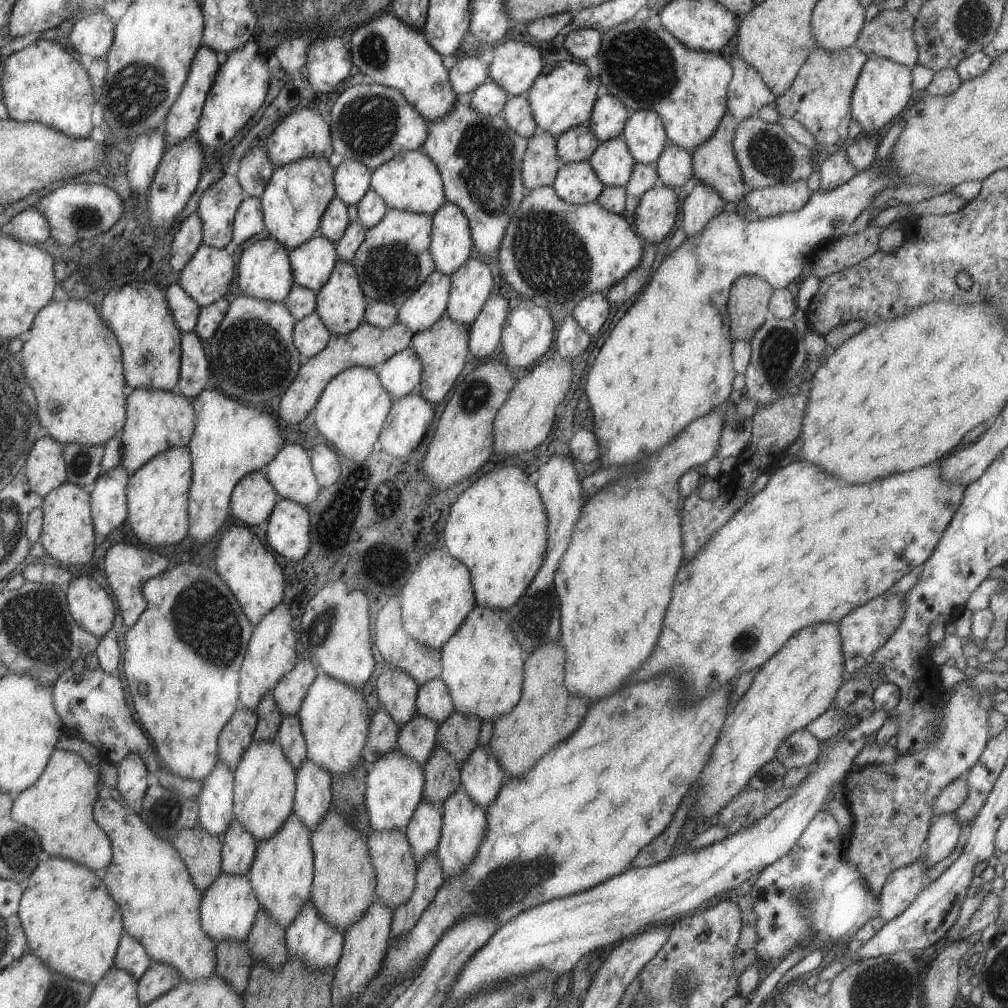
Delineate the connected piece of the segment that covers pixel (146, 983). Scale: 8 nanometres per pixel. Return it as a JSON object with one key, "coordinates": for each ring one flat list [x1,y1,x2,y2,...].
{"coordinates":[[154,961,137,980,139,1001,142,1006,146,1006,166,991,178,986,178,983,182,980,180,971,175,966]]}

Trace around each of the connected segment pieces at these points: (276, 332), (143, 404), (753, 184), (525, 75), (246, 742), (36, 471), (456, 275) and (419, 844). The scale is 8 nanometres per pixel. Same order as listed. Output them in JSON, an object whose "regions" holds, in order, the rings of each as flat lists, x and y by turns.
{"regions":[[[244,293,236,296,220,322,217,331,208,340,210,344,211,373,216,376,219,388,229,397,240,399,248,404,268,402,284,391,294,382,298,369,305,359,293,341,295,318,284,303,265,301]],[[157,388,129,389,127,419,123,426,121,465,134,474,145,462,172,447,188,447,195,429,195,408,191,399,177,390]],[[759,116,748,117,739,124,733,147,743,179,750,190,797,180,806,181,813,172,811,150,786,133,780,123,768,123]],[[515,39,495,46,494,57,489,64,490,80,504,87,510,96,526,94,543,70,540,48]],[[240,705,220,731,218,737,219,758,233,771,238,766,243,752,254,741,257,722,257,712]],[[50,435,38,439,29,451,24,472,36,494,44,498,67,480,63,444]],[[470,257,451,274,446,314,452,320,470,326,491,295,494,272,490,262]],[[424,798,416,807,408,823,406,836,417,864,432,851,436,851,443,827,443,814,438,805]]]}

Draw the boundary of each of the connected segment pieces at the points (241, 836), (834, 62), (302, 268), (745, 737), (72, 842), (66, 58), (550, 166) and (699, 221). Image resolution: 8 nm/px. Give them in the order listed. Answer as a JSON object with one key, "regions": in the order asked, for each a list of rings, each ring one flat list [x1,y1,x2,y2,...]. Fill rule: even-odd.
{"regions":[[[235,818,222,835,222,871,231,875,248,875,256,856,257,840]],[[854,45,839,51,813,47,806,62,800,67,792,86,775,100,780,116,792,117,812,133,819,147,845,146,851,140,848,125,853,118,852,93,867,56]],[[322,234,292,249,289,257,295,284,316,292,328,282,339,259,336,244]],[[839,622,814,623,797,630,785,643,767,660,755,674,751,686,738,700,732,714,725,718,722,730,713,746,711,757,702,769,699,780,693,784,692,791,702,787,698,801,690,809,690,816,701,818,720,814,725,804,738,793,748,790,747,784,754,773,769,760,775,757,779,744,794,731,805,729,815,718,834,705,838,689,847,679,844,668,845,656,842,648]],[[54,749,40,778,37,778,36,782,33,782,32,786,26,790,14,794,12,818,18,824,22,822,28,828,34,828,42,840,42,848,50,856,69,858,91,868,93,871,98,870,98,872,103,873,111,863,113,852,110,838,94,820,93,808,99,799,98,792,100,792,98,782,100,782,98,769,84,761,80,753]],[[38,39,20,51,14,51,4,63,3,102,9,110,9,117,20,122,40,121,44,125,73,136,74,138,90,137,92,123,92,106,96,103,90,75,80,61,76,61,56,40]],[[538,130,529,138,523,158,522,176,528,192,539,186,553,186,556,173,564,163,557,153,556,137,550,132]],[[698,182,684,200,682,228,688,237,700,234,708,221,725,210,726,202,710,185]]]}

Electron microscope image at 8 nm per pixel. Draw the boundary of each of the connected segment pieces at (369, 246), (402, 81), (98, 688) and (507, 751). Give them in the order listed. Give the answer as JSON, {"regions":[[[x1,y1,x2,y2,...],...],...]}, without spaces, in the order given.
{"regions":[[[389,208,376,226,367,229,366,238,358,247,352,260,366,298,392,303,399,309,424,284,430,273,436,270,429,249,432,225,433,217,429,214]],[[388,10,362,23,347,35,347,44,356,71,370,76,375,83,400,90,427,122,452,110,459,96,453,91,441,54,430,46,421,29,408,26,396,13]],[[86,666,78,680,70,668,53,682,52,690,57,713,68,736,76,736,90,742,97,748,102,761,108,761,115,766,127,754,138,753,147,770,158,778,162,786,179,792,184,798,197,798,203,782,182,778,158,761,156,757,159,754,155,751,153,743,138,726,138,722,132,716,132,710,128,708,124,686,117,673,107,673,100,667,91,669]],[[544,642,538,644,534,651,525,659,525,673,523,691,516,706,506,714,500,715,493,721,493,735,489,745,493,753,498,757,501,767,507,776,520,777,537,764,538,760,554,748,556,744,564,742,566,738,580,727,586,712,588,712,588,698,586,696,574,696,565,685,564,664,566,664,566,652,560,642]]]}

